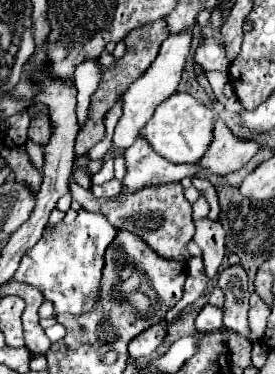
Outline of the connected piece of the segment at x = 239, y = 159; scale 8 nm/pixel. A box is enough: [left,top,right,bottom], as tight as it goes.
[197,120,259,176]

